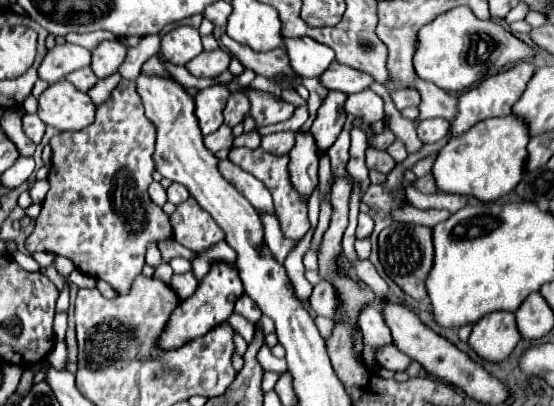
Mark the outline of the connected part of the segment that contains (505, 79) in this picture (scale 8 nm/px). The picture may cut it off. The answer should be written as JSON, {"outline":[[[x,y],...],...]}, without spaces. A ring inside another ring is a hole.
{"outline":[[[521,62],[509,70],[503,70],[487,80],[483,80],[479,86],[473,86],[469,90],[465,90],[463,94],[457,96],[457,116],[451,120],[451,128],[449,128],[449,138],[457,138],[459,134],[467,132],[469,128],[473,128],[477,122],[487,120],[487,118],[497,118],[497,116],[507,116],[511,112],[511,106],[515,104],[515,100],[523,94],[527,82],[531,80],[535,72],[535,64],[533,62]]]}

